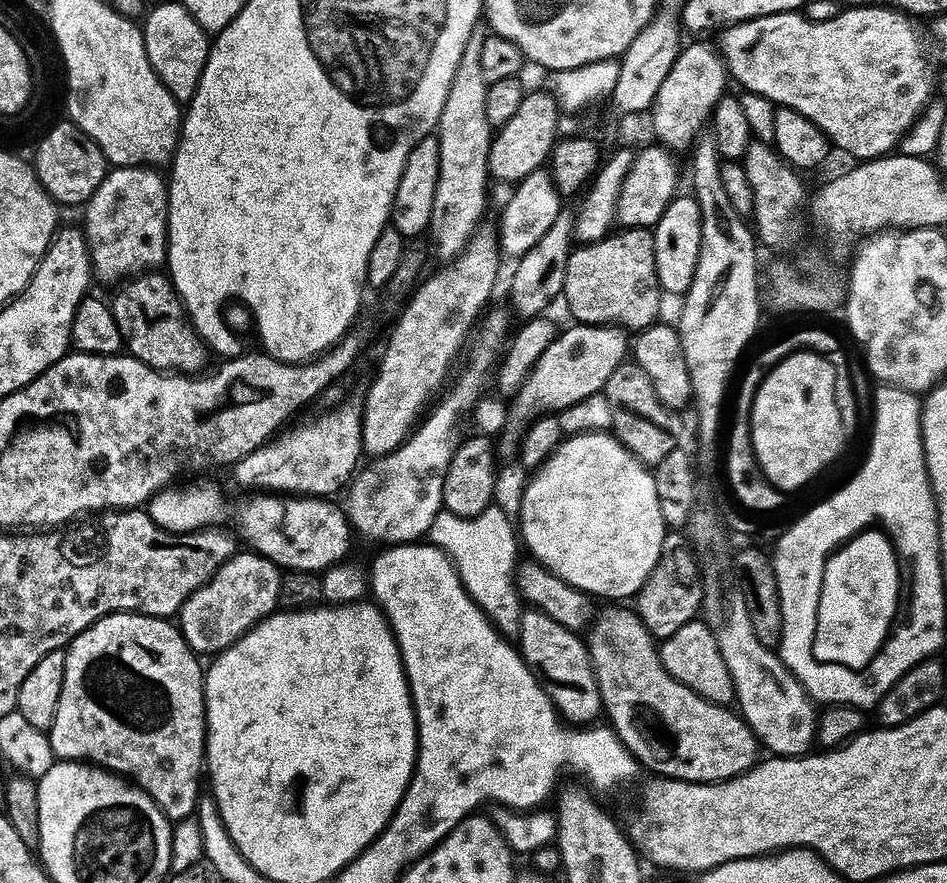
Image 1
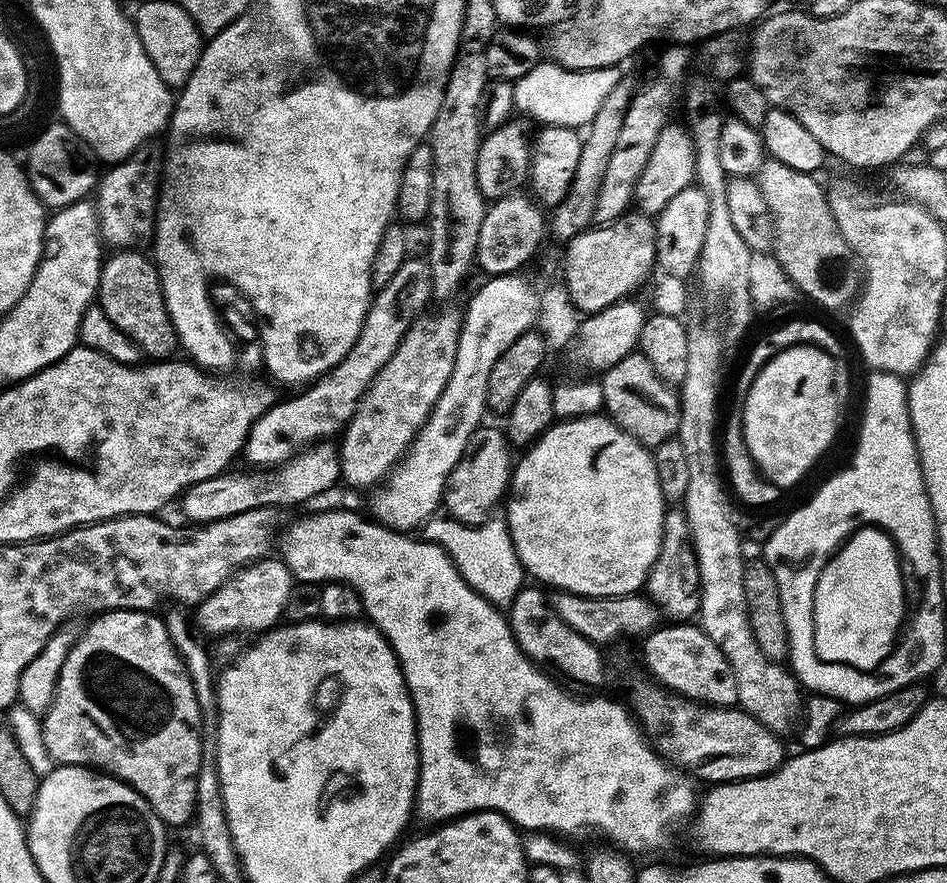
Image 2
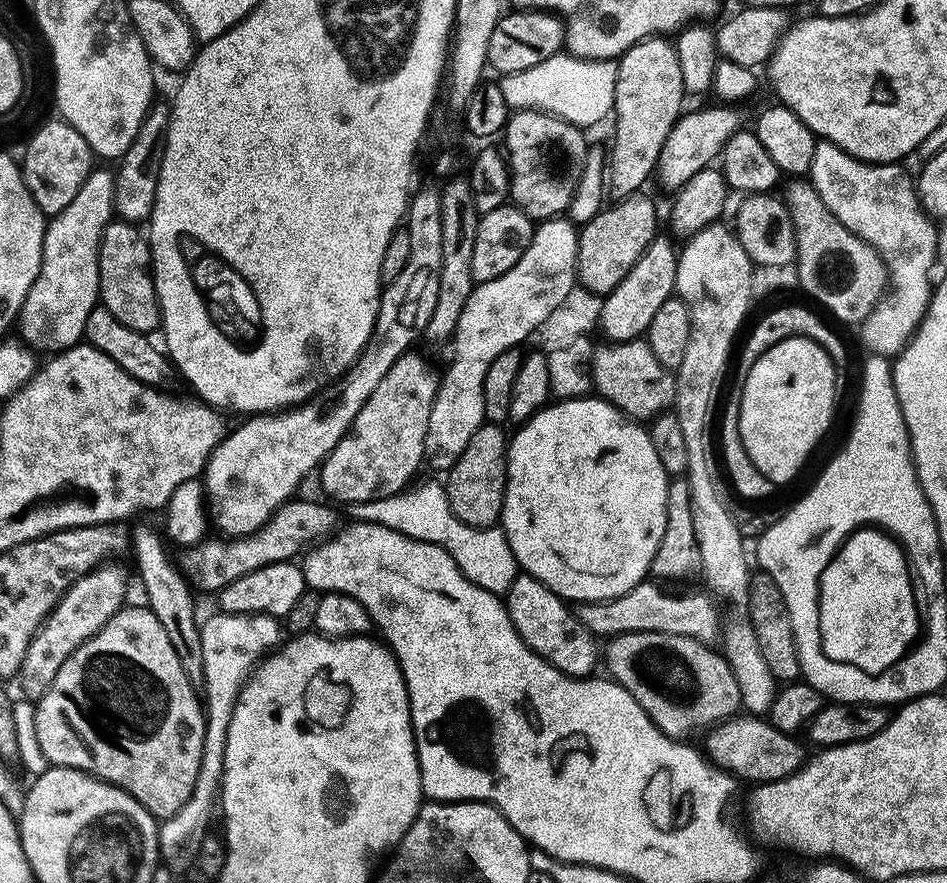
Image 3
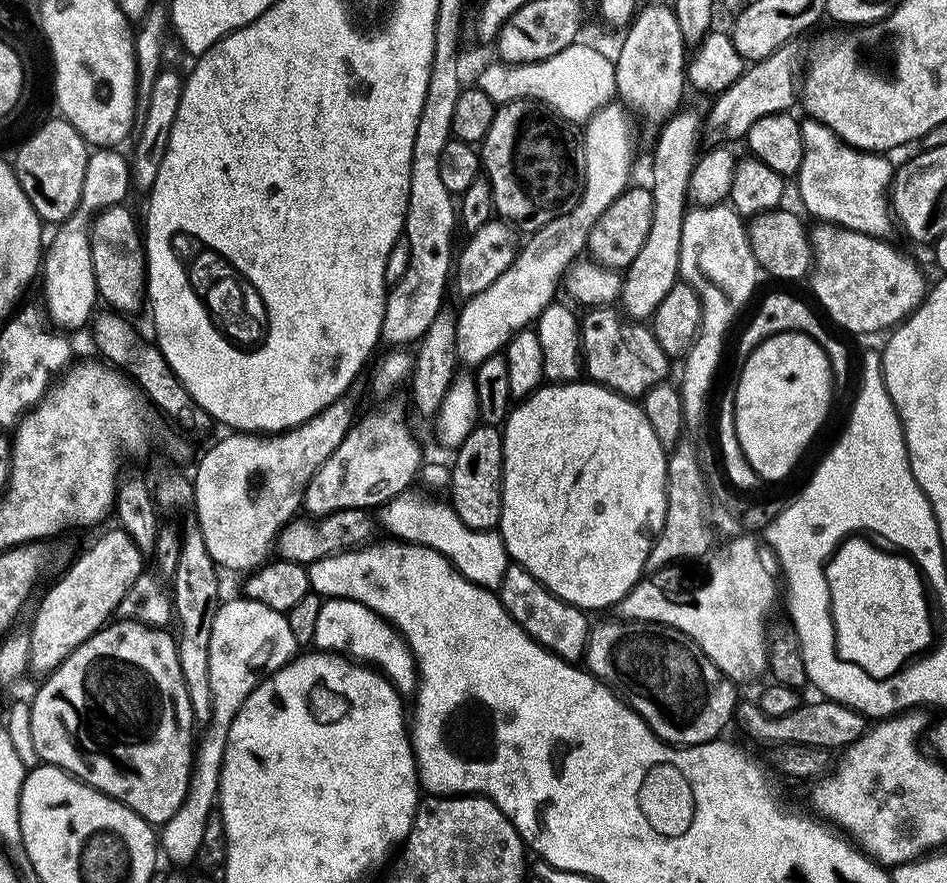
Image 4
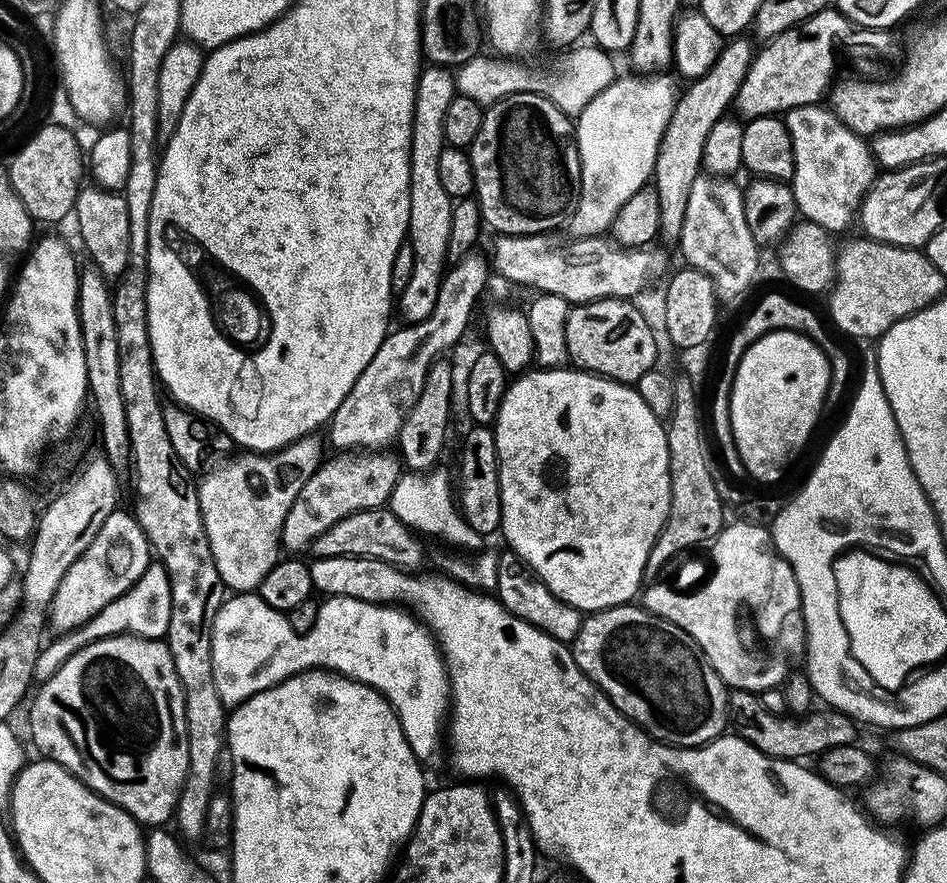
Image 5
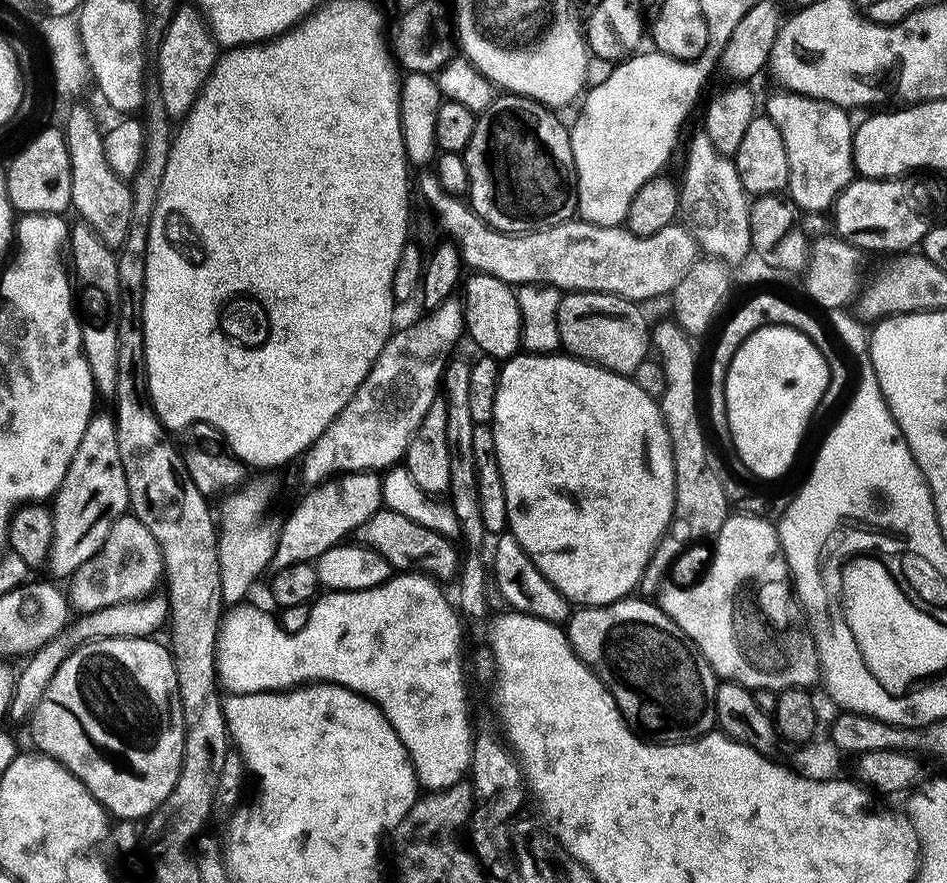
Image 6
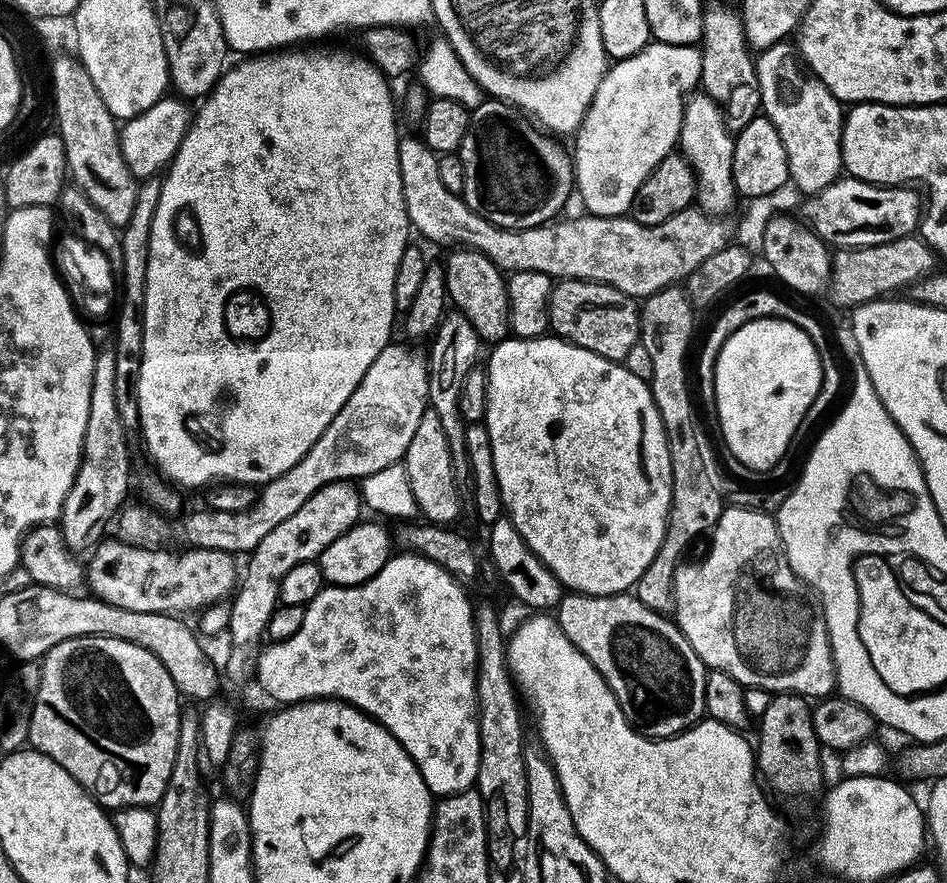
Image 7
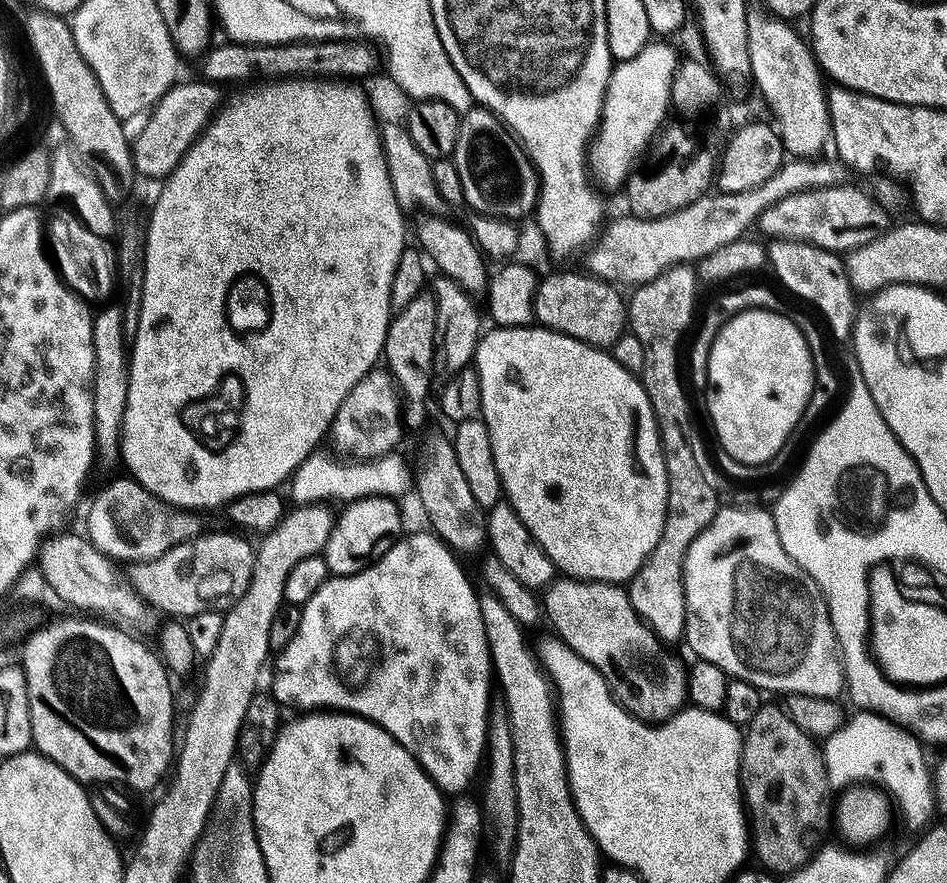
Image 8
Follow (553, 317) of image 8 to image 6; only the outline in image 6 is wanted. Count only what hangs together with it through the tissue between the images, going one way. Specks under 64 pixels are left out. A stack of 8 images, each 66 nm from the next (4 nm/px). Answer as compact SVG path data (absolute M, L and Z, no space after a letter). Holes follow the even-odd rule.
M570 292L558 310L558 334L563 351L619 376L635 377L638 366L650 358L652 328L639 303L614 294Z

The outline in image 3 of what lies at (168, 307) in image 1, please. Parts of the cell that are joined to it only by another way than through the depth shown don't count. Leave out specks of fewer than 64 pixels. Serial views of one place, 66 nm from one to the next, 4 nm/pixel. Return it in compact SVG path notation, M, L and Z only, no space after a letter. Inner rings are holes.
M112 222L104 231L100 244L100 301L103 308L108 310L122 324L138 333L152 334L161 327L160 299L156 293L156 278L152 275L152 245L149 237L144 236L130 222Z

